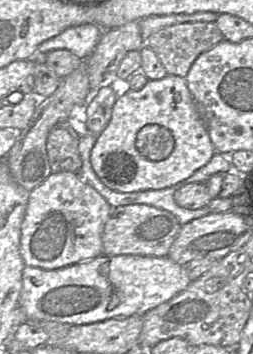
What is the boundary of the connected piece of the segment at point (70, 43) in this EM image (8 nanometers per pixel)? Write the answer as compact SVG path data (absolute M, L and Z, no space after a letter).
M94 24L72 26L41 43L38 51L47 54L52 50L66 49L81 60L86 60L99 42L102 32Z

